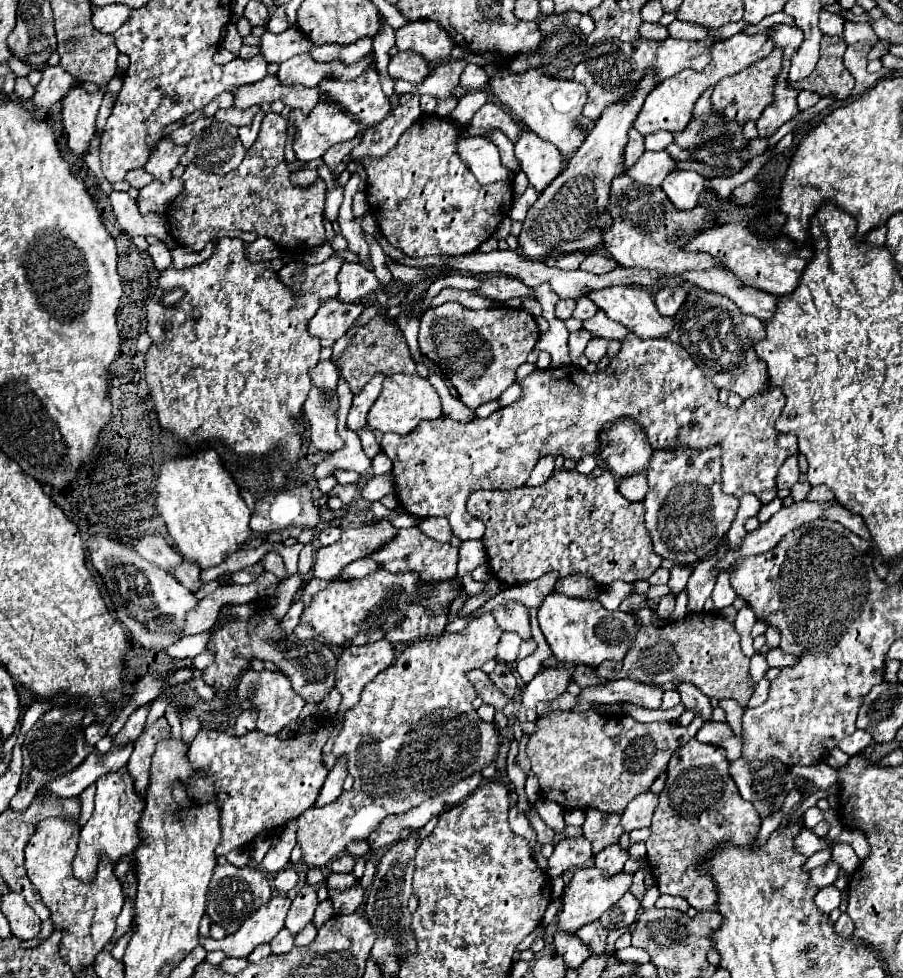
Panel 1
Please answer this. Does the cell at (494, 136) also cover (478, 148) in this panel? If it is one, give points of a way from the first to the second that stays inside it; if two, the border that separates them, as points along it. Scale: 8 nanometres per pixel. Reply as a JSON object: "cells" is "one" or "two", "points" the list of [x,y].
{"cells":"two","points":[[487,138],[487,140],[492,141],[492,143],[498,148],[502,163],[509,169],[509,171]]}

